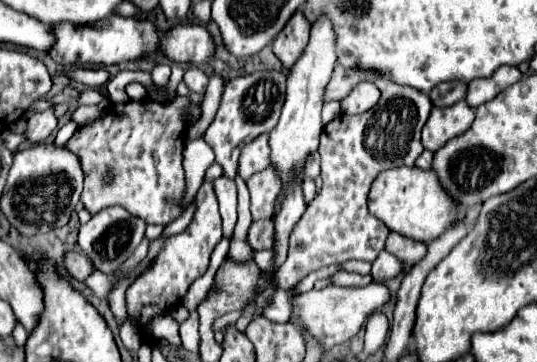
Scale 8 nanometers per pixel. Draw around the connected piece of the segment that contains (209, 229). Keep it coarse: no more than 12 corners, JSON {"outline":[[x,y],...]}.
{"outline":[[212,182],[188,228],[166,240],[126,290],[128,318],[146,324],[180,302],[222,240]]}

